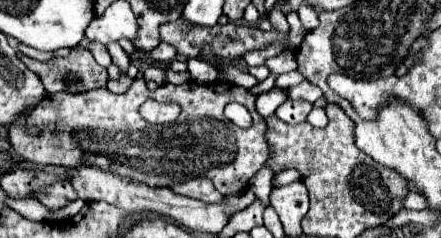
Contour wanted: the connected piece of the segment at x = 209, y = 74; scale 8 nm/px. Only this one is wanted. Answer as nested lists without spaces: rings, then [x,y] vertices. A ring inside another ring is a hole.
[[[189,58],[186,62],[193,82],[197,84],[207,84],[216,81],[217,70],[215,67],[195,58]]]

